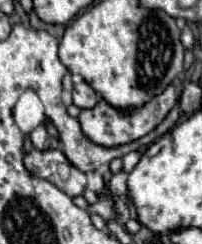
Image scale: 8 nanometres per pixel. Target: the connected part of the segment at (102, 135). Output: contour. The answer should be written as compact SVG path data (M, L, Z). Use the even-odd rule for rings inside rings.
M169 85L169 89L165 89L165 93L153 97L153 101L149 101L149 105L143 105L141 109L135 109L131 113L121 113L121 111L113 109L109 103L99 101L93 109L85 109L85 111L79 113L81 131L95 145L101 145L101 147L119 147L119 145L131 143L131 141L141 139L147 133L151 133L165 119L165 115L175 107L175 103L177 103L177 95L175 95L173 85Z

